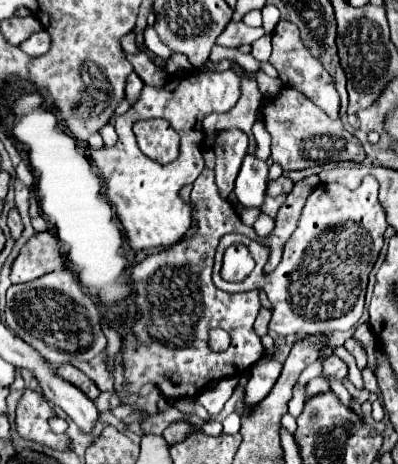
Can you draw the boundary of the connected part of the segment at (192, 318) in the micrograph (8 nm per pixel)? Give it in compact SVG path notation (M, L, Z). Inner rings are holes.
M204 169L198 177L198 181L192 187L192 215L198 219L198 231L192 239L178 243L176 247L148 255L142 259L130 273L132 287L134 287L134 303L138 307L140 319L132 325L132 333L126 333L122 337L122 365L124 365L124 379L126 379L126 393L136 395L142 385L154 383L156 389L164 395L164 399L178 401L182 397L194 397L198 395L208 383L220 381L226 377L240 375L248 371L256 361L264 357L264 345L260 337L254 331L254 321L260 311L260 297L258 289L246 291L246 293L226 293L220 291L212 283L212 263L214 263L214 251L218 247L218 241L226 233L242 233L254 241L262 241L252 227L246 227L236 209L222 197L218 197L218 189L214 183L214 171ZM214 327L222 327L230 333L232 343L226 351L212 351L208 347L208 331Z

